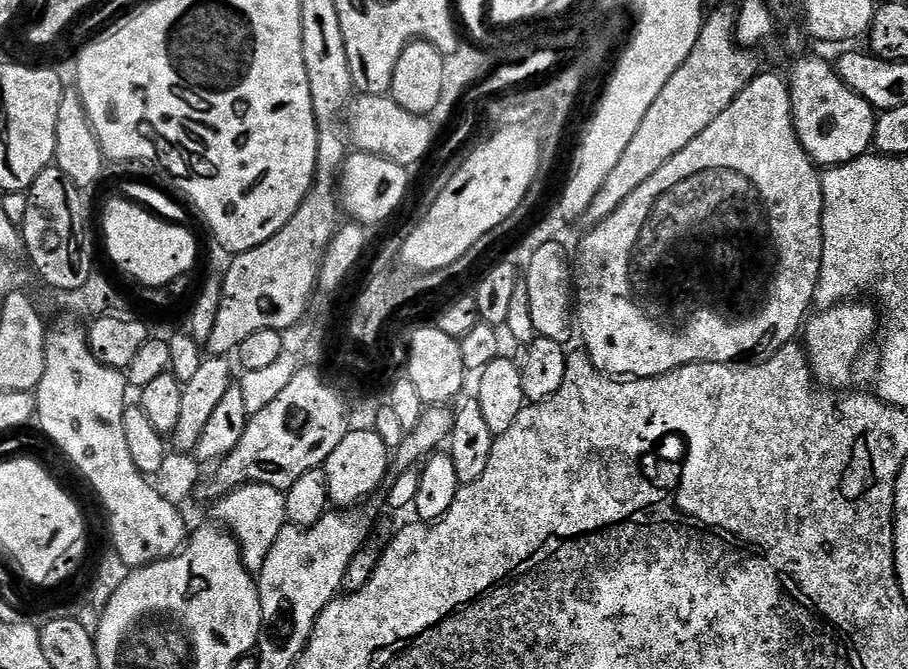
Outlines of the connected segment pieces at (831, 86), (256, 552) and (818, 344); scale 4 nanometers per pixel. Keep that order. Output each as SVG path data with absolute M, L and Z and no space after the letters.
M809 54L791 66L792 73L787 73L786 79L792 95L794 126L813 164L827 170L869 155L876 129L876 109L866 103L859 92L850 90L850 86L842 82L833 65L831 68L815 54Z
M248 484L219 499L213 506L212 516L226 527L240 547L240 555L248 571L256 574L265 564L266 555L277 541L287 521L285 495L266 484Z
M845 302L837 304L835 308L817 311L803 329L802 340L806 345L812 374L823 387L829 390L844 390L849 387L847 384L852 380L852 371L856 368L856 359L859 358L860 351L867 346L868 339L875 332L877 335L877 309L860 303L864 302Z

